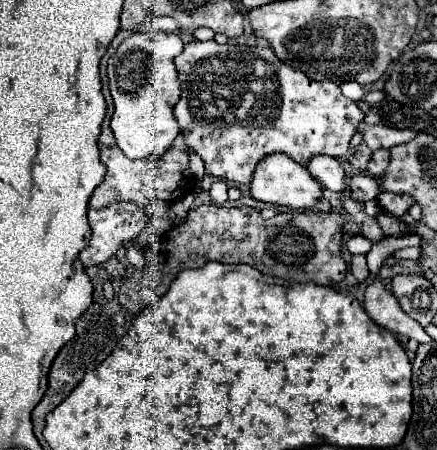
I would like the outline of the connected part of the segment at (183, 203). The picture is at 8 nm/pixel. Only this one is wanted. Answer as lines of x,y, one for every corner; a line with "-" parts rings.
181,197
181,199
173,201
173,203
171,203
173,217
175,217
175,219
183,219
183,217
187,215
187,211
189,211
189,207
191,207
193,199
195,199
195,197

